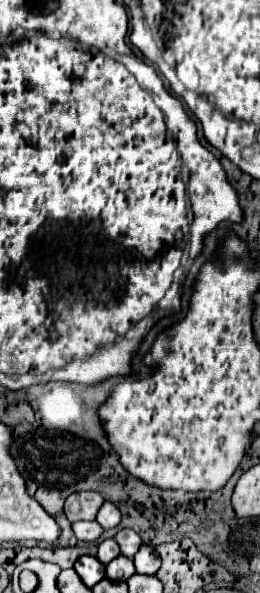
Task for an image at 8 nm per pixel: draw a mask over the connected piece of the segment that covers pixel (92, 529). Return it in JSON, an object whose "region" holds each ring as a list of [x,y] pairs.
{"region":[[[95,520],[93,522],[75,522],[71,528],[73,528],[75,536],[85,542],[95,542],[103,532],[103,528]]]}

